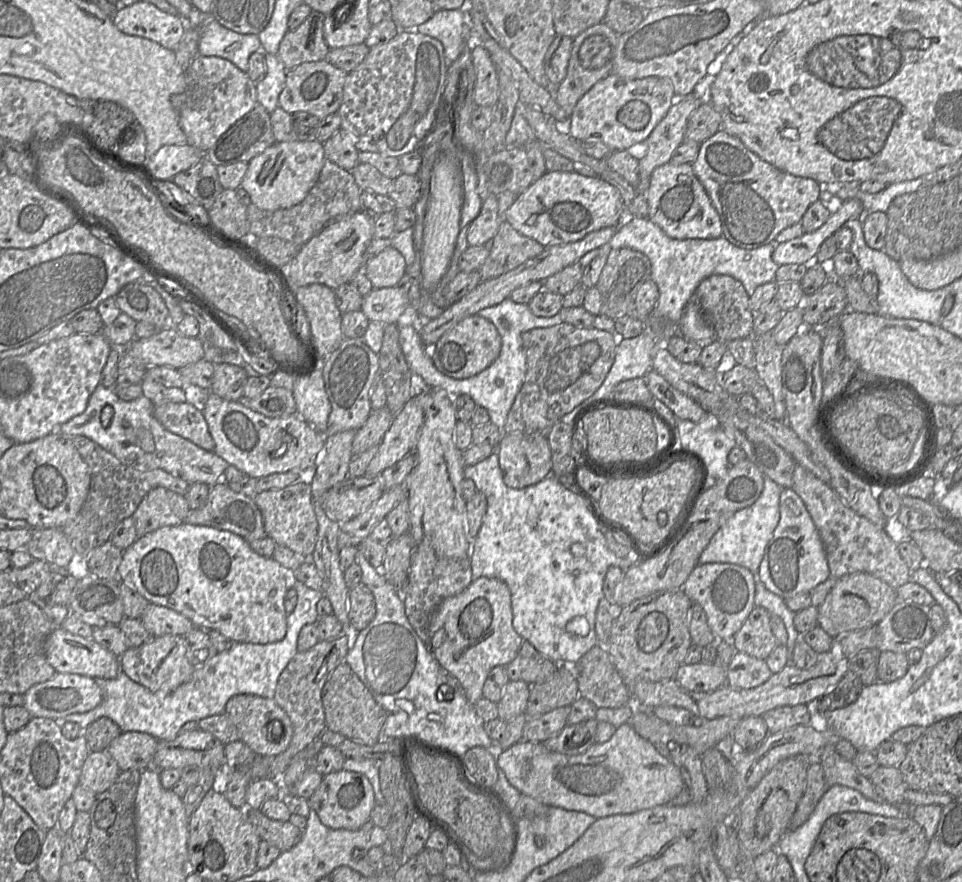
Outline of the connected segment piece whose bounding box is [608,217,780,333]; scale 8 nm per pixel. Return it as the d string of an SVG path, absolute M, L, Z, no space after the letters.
M643 217L626 218L608 243L609 248L632 248L649 258L652 266L650 279L659 289L653 315L676 325L678 333L684 309L704 279L712 275L731 276L743 284L749 297L758 286L774 281L780 267L772 259L776 245L776 242L771 242L756 249L743 249L731 244L724 236L716 239L674 239Z

